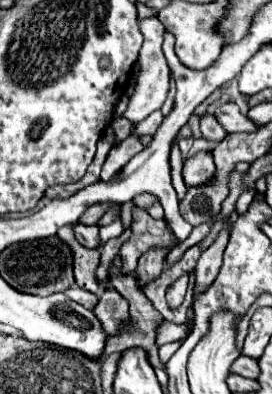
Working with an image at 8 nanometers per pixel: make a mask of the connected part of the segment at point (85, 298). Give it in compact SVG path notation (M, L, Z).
M70 287L64 295L66 295L68 299L72 299L72 301L80 303L80 305L86 307L86 309L92 309L92 307L96 305L96 301L98 301L98 297L96 297L94 293L84 291L84 289L80 289L80 287Z

